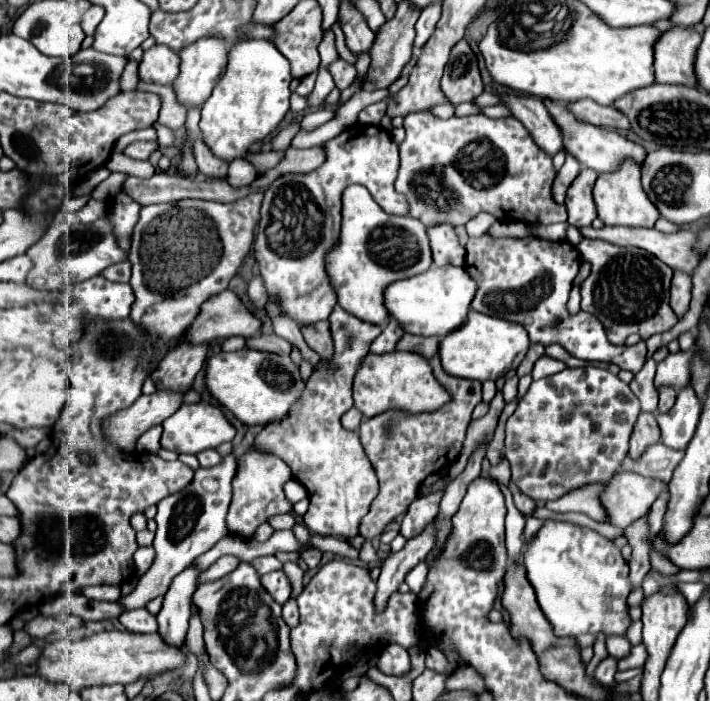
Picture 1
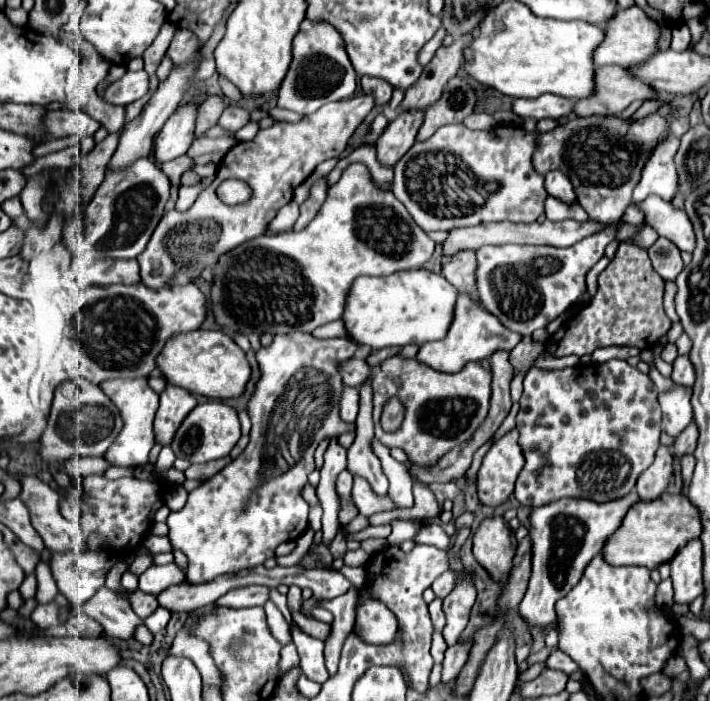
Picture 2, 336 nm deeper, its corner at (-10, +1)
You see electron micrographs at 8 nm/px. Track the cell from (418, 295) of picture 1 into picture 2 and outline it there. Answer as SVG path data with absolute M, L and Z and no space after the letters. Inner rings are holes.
M426 268L404 270L390 276L362 276L350 290L350 302L346 304L344 324L350 336L372 350L386 346L426 344L442 340L454 320L458 290L442 274L434 274Z

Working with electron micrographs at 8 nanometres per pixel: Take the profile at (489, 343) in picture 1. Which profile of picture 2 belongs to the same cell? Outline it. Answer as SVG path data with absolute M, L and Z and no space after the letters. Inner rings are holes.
M462 294L462 296L458 296L456 310L454 310L454 322L452 322L446 338L442 338L438 342L422 344L416 358L440 372L460 372L468 362L488 360L498 350L510 352L520 340L522 340L520 334L514 334L506 326L502 326L494 315L482 309L478 302L474 302L474 298L470 294Z

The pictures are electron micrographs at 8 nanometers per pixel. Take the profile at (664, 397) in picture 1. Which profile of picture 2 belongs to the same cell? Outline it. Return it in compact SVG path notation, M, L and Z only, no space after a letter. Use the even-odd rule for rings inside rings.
M678 356L674 360L674 372L672 372L672 382L678 382L680 386L692 386L694 384L694 368L688 356Z

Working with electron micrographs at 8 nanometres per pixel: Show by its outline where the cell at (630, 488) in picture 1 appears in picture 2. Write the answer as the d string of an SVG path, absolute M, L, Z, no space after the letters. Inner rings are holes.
M630 492L618 500L594 502L562 498L550 502L542 508L534 508L530 514L530 538L532 538L532 576L528 590L518 606L522 620L534 628L556 622L554 604L558 598L566 596L572 586L582 578L586 564L602 552L606 540L622 526L626 512L640 502L636 492Z

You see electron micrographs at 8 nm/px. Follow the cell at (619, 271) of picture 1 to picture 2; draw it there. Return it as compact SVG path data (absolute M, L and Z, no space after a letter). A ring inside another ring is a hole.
M622 242L616 256L598 276L596 296L568 320L550 340L550 354L554 356L584 356L592 354L600 346L632 346L646 350L654 346L672 326L662 308L664 280L654 272L648 250L634 242Z

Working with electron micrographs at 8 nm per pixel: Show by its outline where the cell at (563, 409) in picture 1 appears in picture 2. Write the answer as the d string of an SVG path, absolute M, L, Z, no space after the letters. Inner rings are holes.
M610 360L606 364L578 364L574 368L564 368L564 370L540 370L540 368L530 368L526 378L524 378L524 392L520 398L520 412L516 416L516 430L520 434L518 444L522 448L522 454L526 458L526 464L522 468L522 472L518 474L518 482L516 482L516 490L514 496L522 506L528 508L538 508L538 506L546 506L548 502L556 502L558 498L588 498L594 502L606 502L610 498L622 498L624 494L628 494L634 486L638 476L652 464L654 460L654 452L660 446L658 438L660 438L660 406L658 406L658 396L654 390L654 384L650 382L648 374L642 374L638 368L630 366L624 360Z

